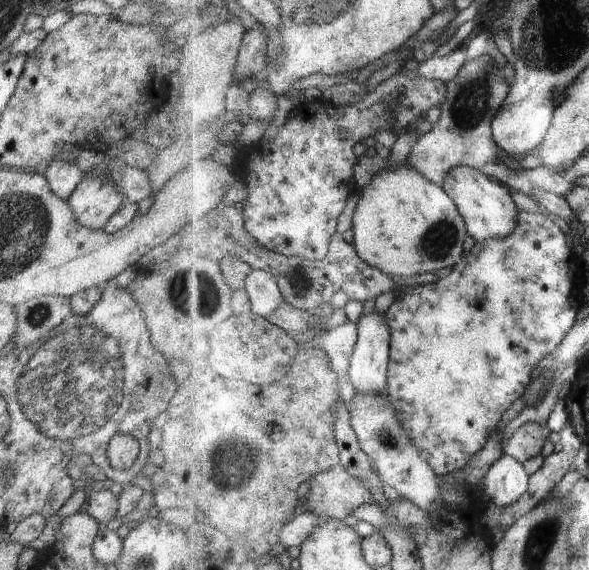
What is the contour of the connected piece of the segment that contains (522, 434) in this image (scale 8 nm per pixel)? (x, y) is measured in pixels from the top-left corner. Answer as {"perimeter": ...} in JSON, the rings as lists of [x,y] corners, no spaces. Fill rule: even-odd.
{"perimeter":[[[528,420],[506,441],[505,455],[512,455],[518,461],[528,463],[532,457],[542,453],[548,439],[556,439],[556,435],[547,425],[538,425],[535,421]]]}

